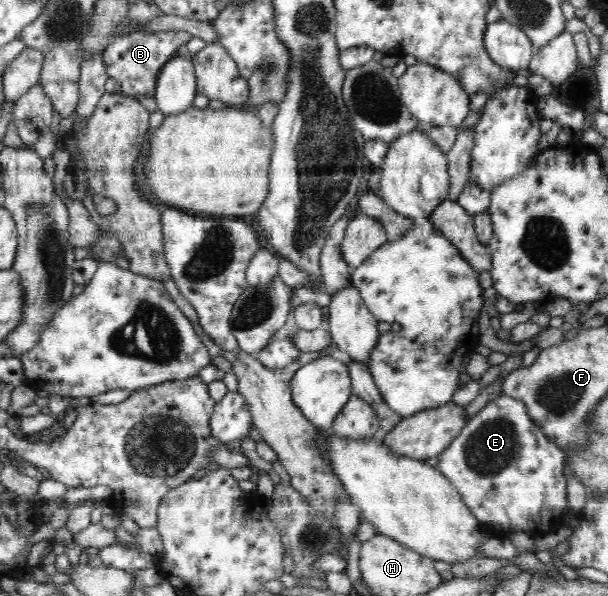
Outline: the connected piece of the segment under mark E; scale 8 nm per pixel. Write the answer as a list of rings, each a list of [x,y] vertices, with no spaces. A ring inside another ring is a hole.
[[[502,393],[491,398],[437,457],[437,469],[447,477],[467,509],[489,533],[495,528],[521,530],[529,537],[537,538],[563,525],[569,508],[564,474],[566,454],[545,436],[520,400]]]

